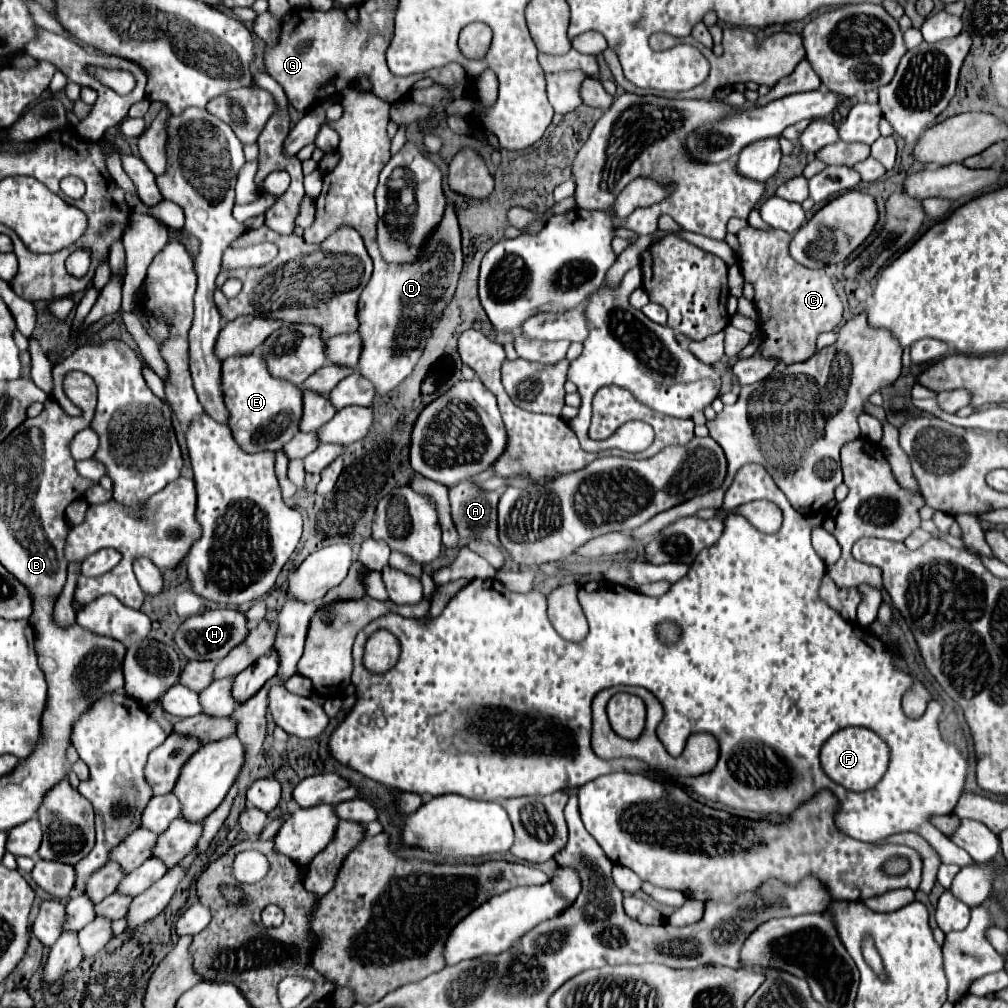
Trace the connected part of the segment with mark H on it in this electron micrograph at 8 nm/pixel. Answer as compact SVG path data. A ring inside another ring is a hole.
M208 609L202 615L188 617L174 633L174 643L188 661L220 661L248 635L246 617L238 609Z

